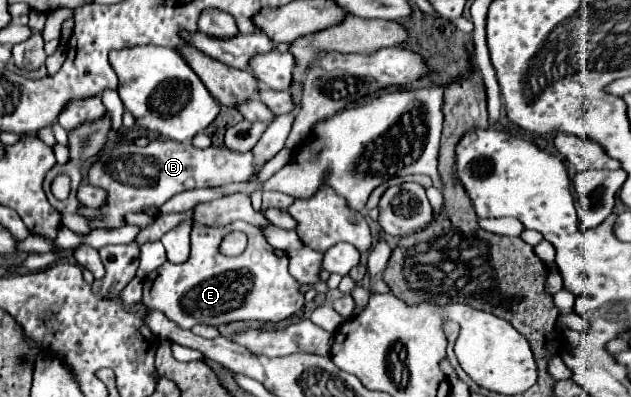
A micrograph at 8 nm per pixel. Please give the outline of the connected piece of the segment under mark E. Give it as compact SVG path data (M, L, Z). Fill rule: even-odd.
M233 221L223 227L193 225L191 255L185 263L173 265L165 261L155 273L143 281L143 303L161 311L181 329L191 329L197 323L225 325L231 321L283 321L303 307L299 283L287 271L287 255L269 247L259 227L245 221ZM225 231L243 231L249 239L247 249L239 257L219 253L219 243Z

